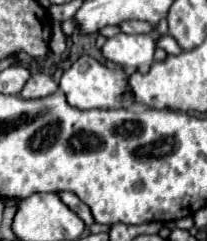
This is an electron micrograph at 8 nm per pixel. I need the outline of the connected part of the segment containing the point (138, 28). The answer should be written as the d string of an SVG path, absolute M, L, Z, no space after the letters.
M127 21L127 23L121 23L121 31L123 33L139 33L139 35L145 35L145 33L155 31L155 25L147 23L147 21Z

